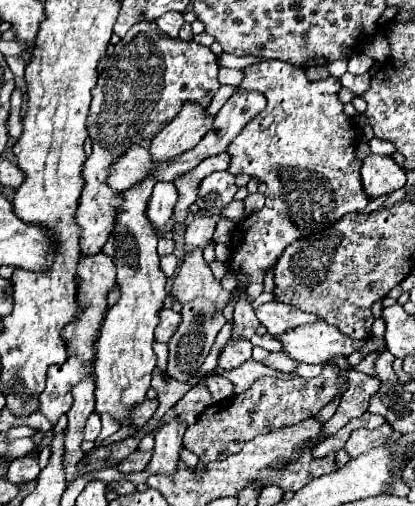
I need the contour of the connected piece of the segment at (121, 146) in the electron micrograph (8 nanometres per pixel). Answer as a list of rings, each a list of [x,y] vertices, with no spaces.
[[[140,19],[130,27],[120,43],[116,43],[116,49],[108,57],[106,69],[100,73],[94,87],[94,99],[88,115],[88,133],[94,147],[82,169],[84,189],[74,217],[82,229],[80,249],[84,255],[98,253],[116,225],[120,193],[108,187],[108,167],[124,155],[124,149],[134,145],[136,137],[152,139],[156,129],[176,117],[182,103],[194,101],[208,107],[218,87],[218,57],[210,47],[202,47],[194,41],[182,41],[178,37],[168,39],[168,35],[156,27],[156,21]]]

